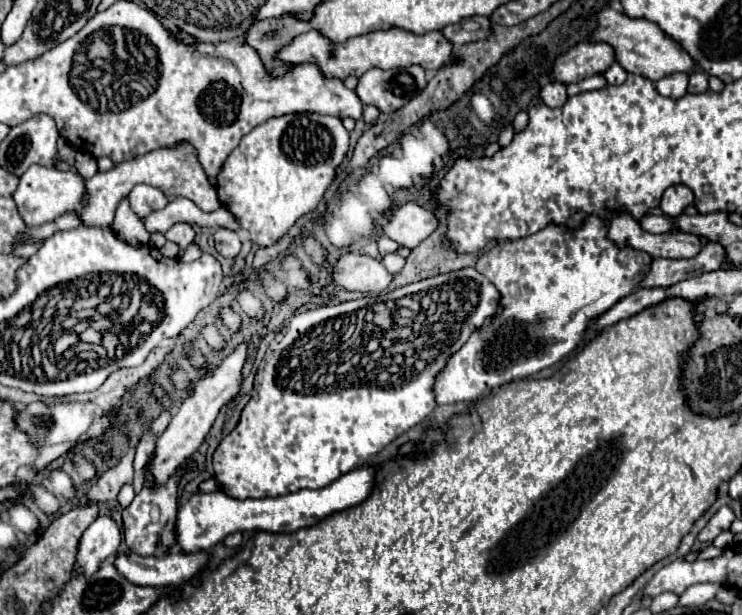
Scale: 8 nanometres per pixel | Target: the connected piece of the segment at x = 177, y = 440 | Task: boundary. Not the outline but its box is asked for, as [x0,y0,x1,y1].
[144,344,248,486]

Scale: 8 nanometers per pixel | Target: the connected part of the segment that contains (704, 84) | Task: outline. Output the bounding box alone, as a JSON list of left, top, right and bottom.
[688,72,708,94]

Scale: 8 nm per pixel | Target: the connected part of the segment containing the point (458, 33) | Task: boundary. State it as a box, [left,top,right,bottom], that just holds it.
[442,16,492,46]

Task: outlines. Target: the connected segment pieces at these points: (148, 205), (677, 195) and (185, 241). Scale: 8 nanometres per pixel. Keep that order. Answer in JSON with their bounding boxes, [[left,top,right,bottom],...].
[[128,184,168,218],[660,184,694,216],[166,222,194,248]]

